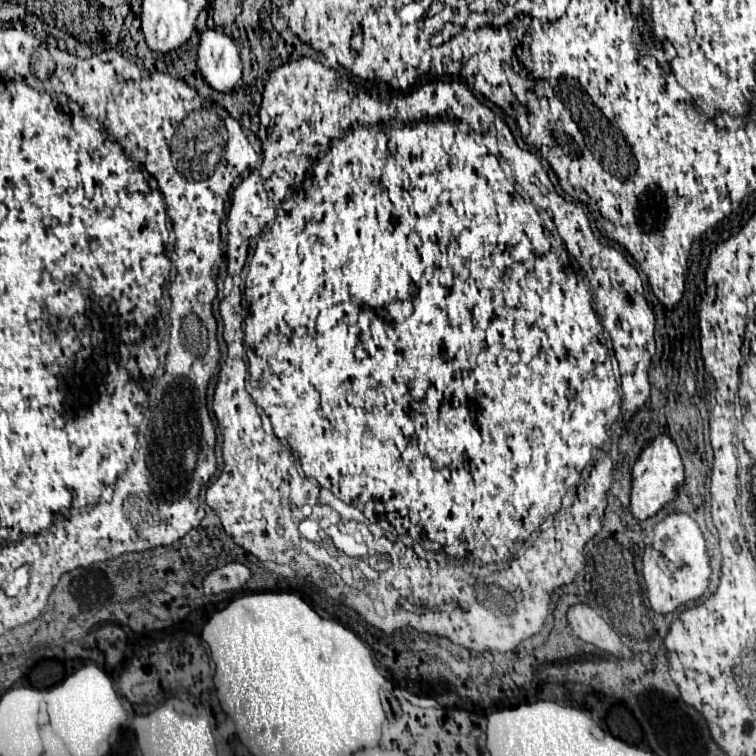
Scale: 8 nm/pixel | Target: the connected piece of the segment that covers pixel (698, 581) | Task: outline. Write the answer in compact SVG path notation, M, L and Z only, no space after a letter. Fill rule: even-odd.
M673 513L653 529L653 543L643 555L643 579L655 613L669 615L689 601L697 601L709 587L711 565L699 525L687 513Z

